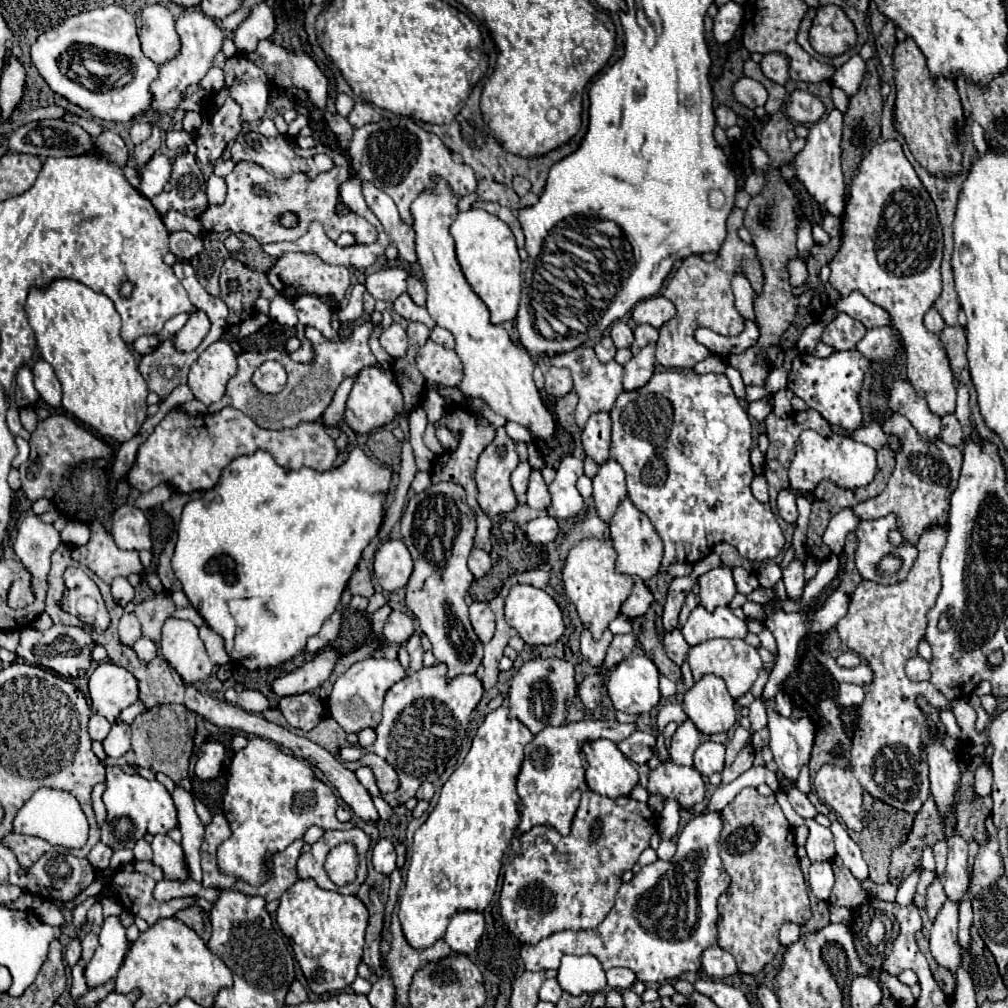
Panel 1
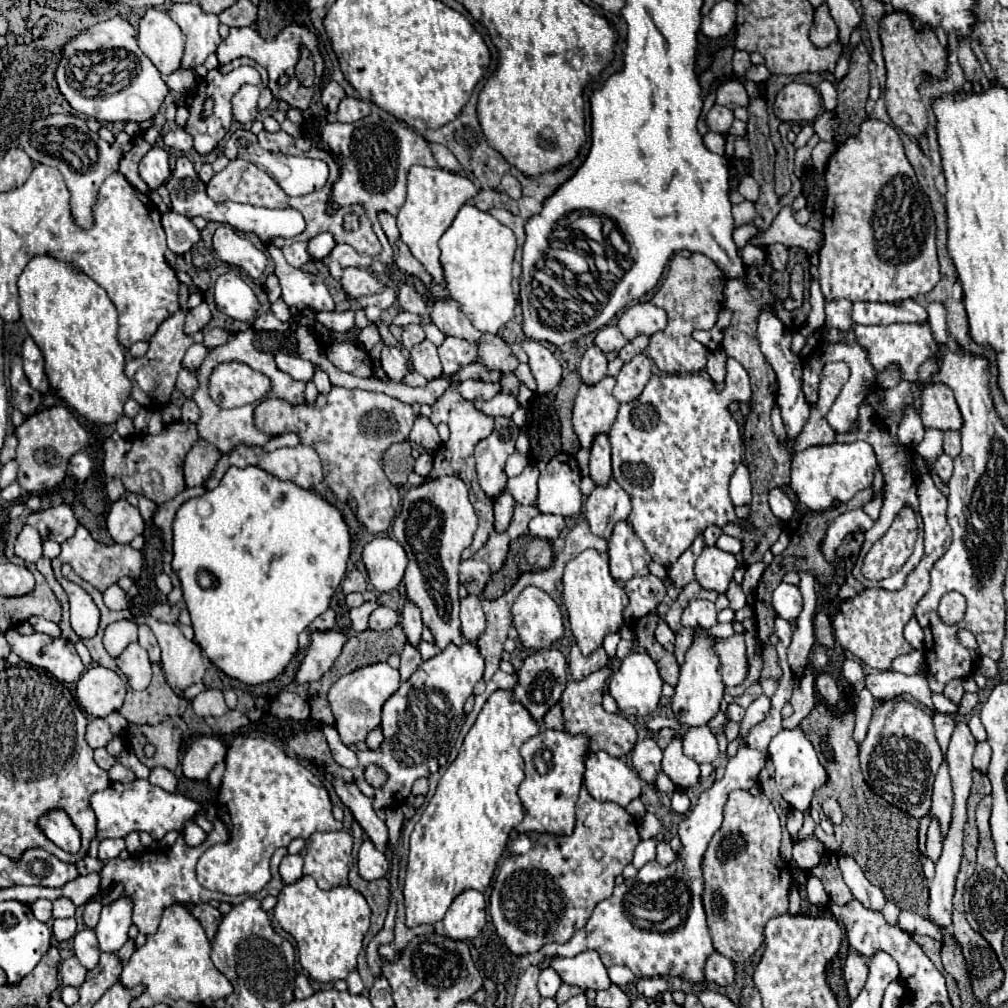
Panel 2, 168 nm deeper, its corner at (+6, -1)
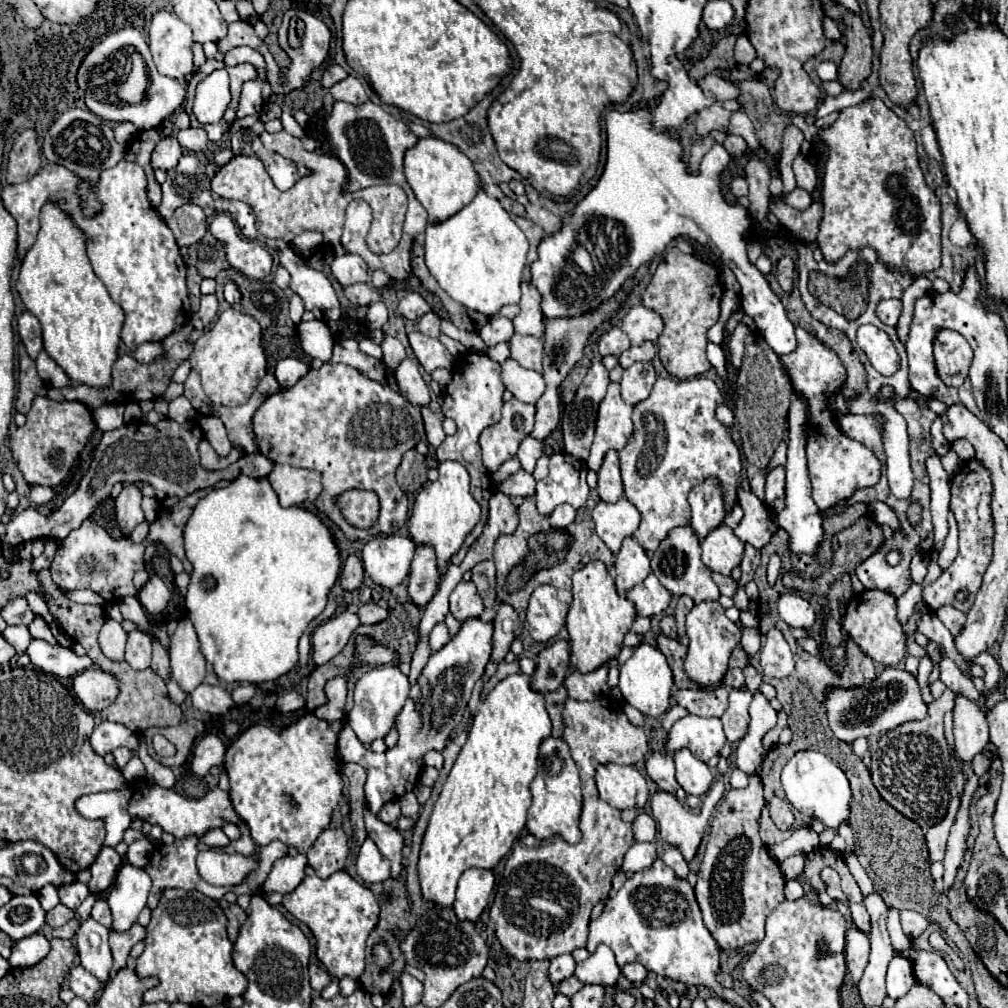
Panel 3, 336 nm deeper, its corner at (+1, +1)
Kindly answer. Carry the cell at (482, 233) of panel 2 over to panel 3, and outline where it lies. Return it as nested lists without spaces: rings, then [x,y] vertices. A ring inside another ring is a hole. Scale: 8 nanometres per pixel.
[[[478,191],[472,203],[444,223],[428,225],[424,249],[426,267],[434,279],[464,307],[492,319],[504,305],[520,301],[520,281],[526,265],[528,239],[502,209],[498,199],[488,197],[484,191]]]

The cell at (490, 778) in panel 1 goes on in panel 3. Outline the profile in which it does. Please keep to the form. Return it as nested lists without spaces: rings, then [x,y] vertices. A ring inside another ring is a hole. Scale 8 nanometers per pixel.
[[[524,673],[508,675],[502,679],[490,695],[480,703],[478,713],[472,721],[468,741],[464,743],[454,767],[440,791],[438,801],[434,803],[418,861],[418,877],[422,897],[428,903],[440,907],[452,907],[456,883],[466,869],[488,869],[492,871],[500,859],[510,851],[512,843],[518,839],[526,823],[526,811],[532,803],[528,785],[536,777],[538,767],[538,747],[552,731],[550,717],[544,709],[544,695],[530,689],[530,677]]]

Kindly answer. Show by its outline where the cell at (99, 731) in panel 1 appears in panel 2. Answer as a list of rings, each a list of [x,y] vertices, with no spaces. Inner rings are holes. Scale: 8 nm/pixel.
[[[91,719],[91,723],[87,725],[87,743],[97,749],[97,747],[105,747],[115,735],[111,733],[109,725],[105,719]]]

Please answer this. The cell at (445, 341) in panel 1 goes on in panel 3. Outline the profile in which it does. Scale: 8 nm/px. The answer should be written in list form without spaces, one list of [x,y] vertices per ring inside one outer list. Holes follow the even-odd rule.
[[[496,317],[496,319],[490,319],[482,331],[478,333],[482,337],[482,341],[492,347],[492,345],[498,345],[502,341],[510,341],[510,337],[514,335],[514,327],[512,327],[512,321],[506,319],[506,317]]]

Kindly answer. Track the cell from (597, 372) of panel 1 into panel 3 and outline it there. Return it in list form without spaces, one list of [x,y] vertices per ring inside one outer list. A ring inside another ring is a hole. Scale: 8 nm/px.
[[[610,383],[608,393],[598,407],[596,417],[596,439],[590,449],[586,465],[598,471],[608,449],[620,451],[632,433],[632,405],[624,403],[620,397],[620,385]]]

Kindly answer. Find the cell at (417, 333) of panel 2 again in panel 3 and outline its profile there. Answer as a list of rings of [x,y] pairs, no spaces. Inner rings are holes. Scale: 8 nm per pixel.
[[[428,313],[422,319],[418,319],[418,331],[428,337],[440,335],[440,317],[436,313]]]

